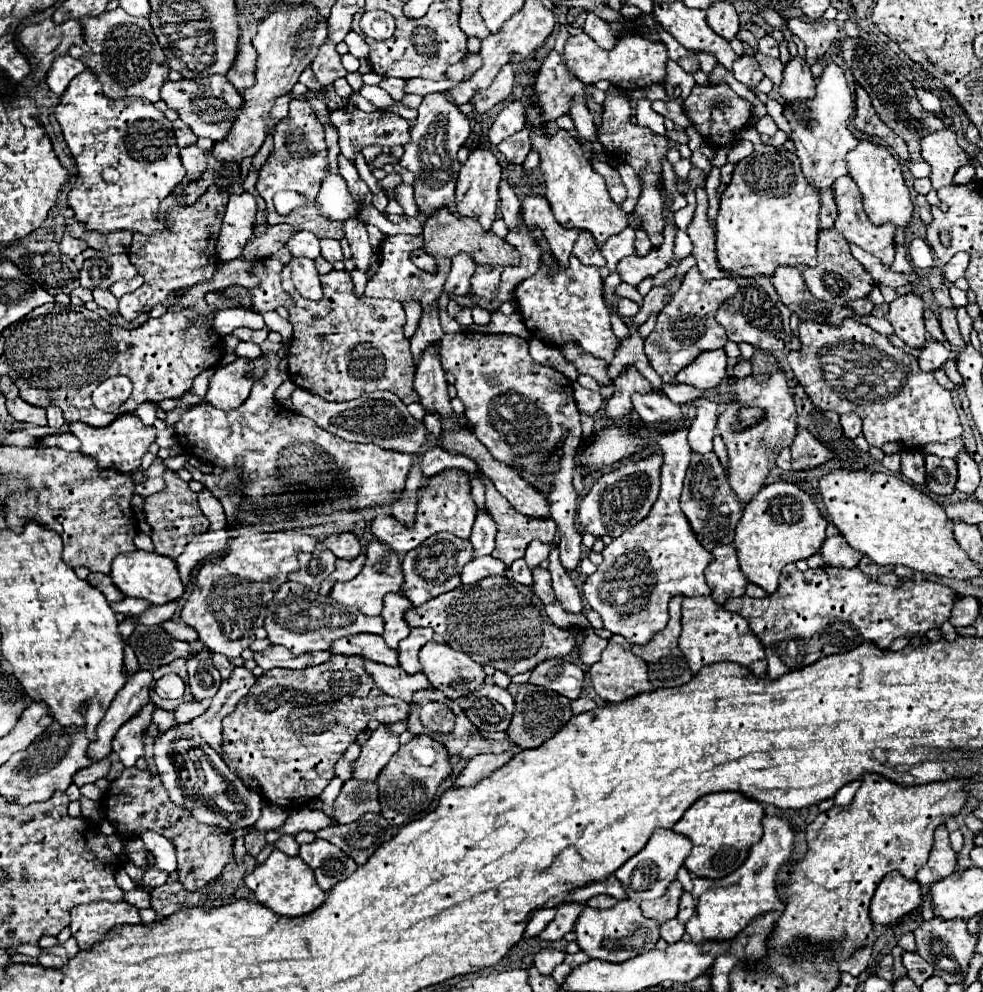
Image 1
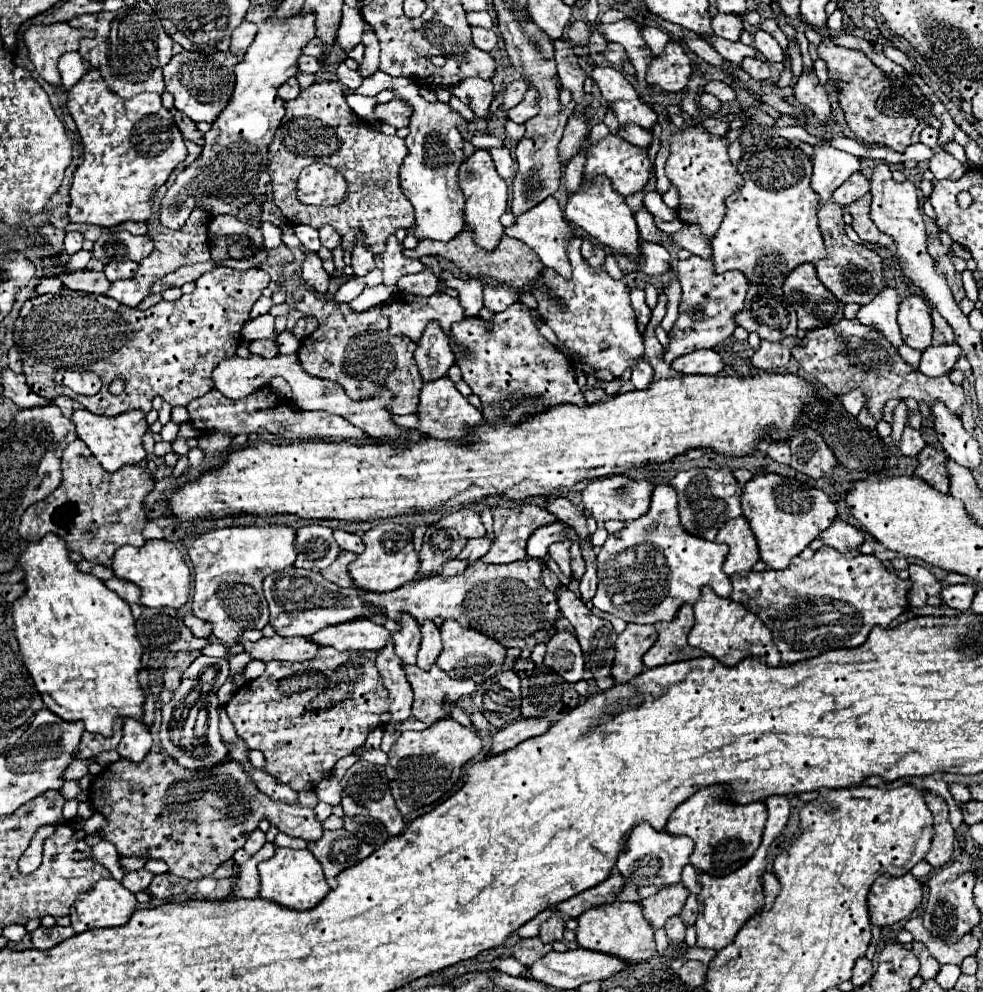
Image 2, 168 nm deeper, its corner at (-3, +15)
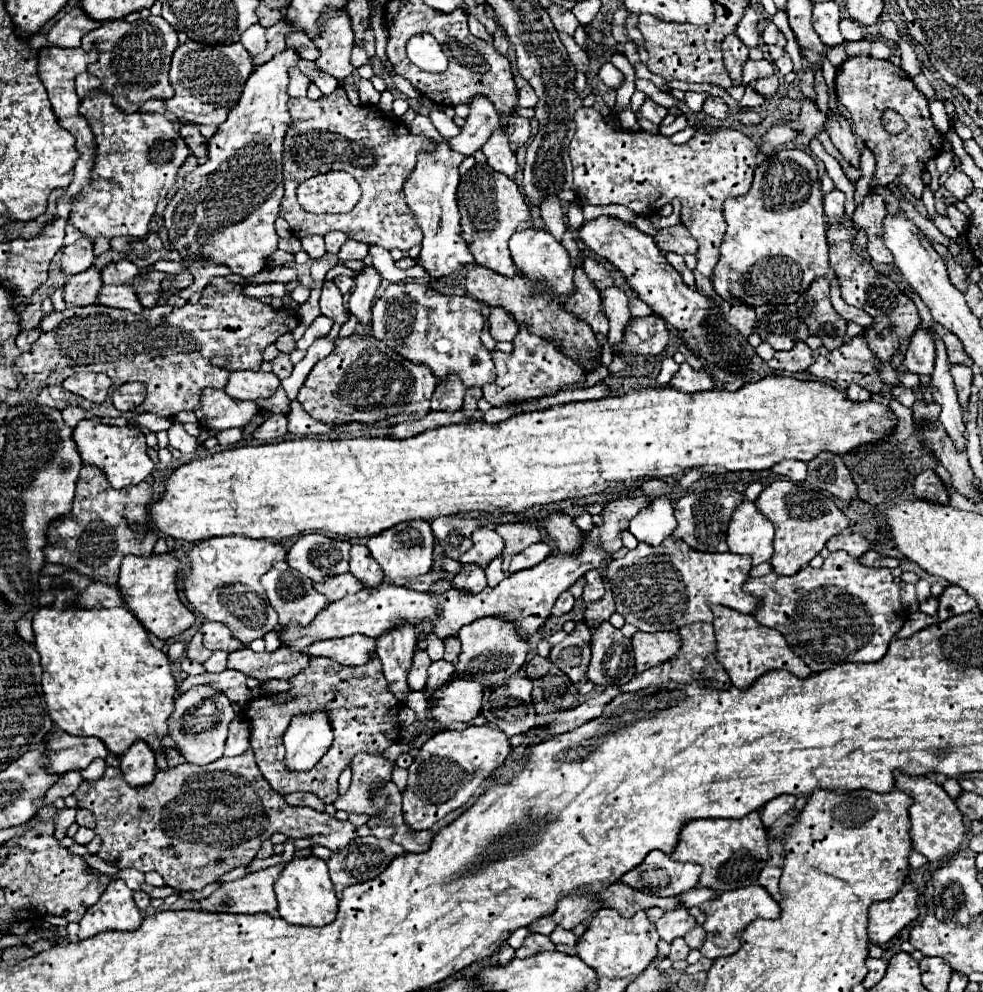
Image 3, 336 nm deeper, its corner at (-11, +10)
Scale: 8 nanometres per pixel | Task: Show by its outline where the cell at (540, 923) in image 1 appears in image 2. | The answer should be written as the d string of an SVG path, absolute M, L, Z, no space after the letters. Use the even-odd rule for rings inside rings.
M546 909L546 911L542 911L538 917L534 917L532 921L528 921L528 923L524 923L518 931L516 931L516 935L520 935L520 937L534 937L534 935L538 935L538 931L540 931L540 925L550 917L550 913L552 913L554 909Z

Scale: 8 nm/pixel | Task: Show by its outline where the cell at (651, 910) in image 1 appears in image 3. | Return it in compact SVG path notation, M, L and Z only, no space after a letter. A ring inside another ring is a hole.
M686 908L666 912L666 914L656 922L656 930L658 930L660 938L666 940L666 942L672 942L672 940L676 940L676 938L686 936L694 926L696 926L696 922L694 922L694 918L688 914Z

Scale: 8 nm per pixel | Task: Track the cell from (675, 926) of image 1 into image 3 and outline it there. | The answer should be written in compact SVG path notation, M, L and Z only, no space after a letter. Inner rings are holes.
M676 938L676 940L672 942L672 948L670 948L668 958L670 958L670 960L684 960L684 958L688 956L688 952L690 952L690 948L686 946L684 938Z

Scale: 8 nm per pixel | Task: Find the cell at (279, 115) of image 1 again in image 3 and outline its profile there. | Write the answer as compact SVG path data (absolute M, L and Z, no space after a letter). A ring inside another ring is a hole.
M298 66L290 68L290 86L288 86L288 94L290 94L292 98L296 98L296 96L306 96L308 84L310 84L308 76L304 76L304 74L298 70Z

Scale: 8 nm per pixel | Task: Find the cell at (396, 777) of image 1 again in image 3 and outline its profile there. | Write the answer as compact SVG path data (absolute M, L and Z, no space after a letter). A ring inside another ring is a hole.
M470 726L466 730L438 732L418 752L408 768L408 788L404 792L404 822L410 830L420 832L432 828L448 812L466 804L476 788L504 764L512 752L510 738L498 728Z

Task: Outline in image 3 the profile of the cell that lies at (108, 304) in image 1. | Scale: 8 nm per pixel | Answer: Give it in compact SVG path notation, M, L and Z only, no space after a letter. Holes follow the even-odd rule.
M90 268L82 274L74 274L68 278L64 286L64 300L72 306L88 306L96 302L100 288L102 288L100 272L96 272L96 268Z

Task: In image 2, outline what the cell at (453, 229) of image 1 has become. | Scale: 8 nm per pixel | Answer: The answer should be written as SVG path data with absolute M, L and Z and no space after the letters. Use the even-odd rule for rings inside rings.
M464 229L464 233L458 233L458 237L454 237L454 241L450 241L450 243L448 241L446 243L442 243L442 241L418 241L416 249L403 248L402 252L406 257L410 258L420 258L424 257L424 255L440 255L440 257L446 257L446 259L454 261L470 277L482 277L484 281L488 277L492 277L496 281L512 283L514 289L520 289L526 283L532 287L534 279L544 269L544 265L540 263L538 255L528 245L524 245L522 241L504 235L502 241L498 243L498 249L486 251L486 249L478 249L478 245L474 245L474 235L470 233L470 229Z

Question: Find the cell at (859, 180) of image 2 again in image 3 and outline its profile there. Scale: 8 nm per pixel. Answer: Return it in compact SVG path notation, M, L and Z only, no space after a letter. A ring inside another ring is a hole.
M856 56L848 58L838 68L836 96L838 102L848 110L856 136L862 138L864 144L874 152L878 162L876 178L880 180L880 184L888 186L890 182L900 178L904 186L912 192L912 196L920 200L924 190L922 172L926 168L926 162L942 152L942 140L944 140L944 136L932 122L928 100L924 98L924 94L916 90L916 86L900 66L894 66L888 60L876 60L872 56ZM888 108L902 114L902 118L908 122L908 128L896 136L888 134L880 124L882 112Z

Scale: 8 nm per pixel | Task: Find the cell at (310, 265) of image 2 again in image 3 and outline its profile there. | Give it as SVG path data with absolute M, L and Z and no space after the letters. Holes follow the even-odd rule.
M324 282L322 296L320 296L320 308L322 308L324 316L328 316L332 322L336 322L340 326L346 324L350 318L350 312L344 308L342 294L334 282Z

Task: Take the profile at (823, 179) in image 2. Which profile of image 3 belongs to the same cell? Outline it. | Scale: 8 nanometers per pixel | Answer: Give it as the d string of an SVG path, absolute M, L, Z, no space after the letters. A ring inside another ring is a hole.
M838 190L824 196L824 212L826 212L830 222L842 220L842 216L844 216L844 200L846 200L844 194L838 192Z

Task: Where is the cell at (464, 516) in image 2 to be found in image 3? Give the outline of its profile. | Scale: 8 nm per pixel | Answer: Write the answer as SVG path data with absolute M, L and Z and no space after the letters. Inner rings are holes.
M478 528L472 536L474 540L474 546L470 548L470 552L462 554L462 558L458 558L462 564L476 564L476 566L482 566L486 568L504 548L504 542L502 538L496 534L496 530L492 528Z

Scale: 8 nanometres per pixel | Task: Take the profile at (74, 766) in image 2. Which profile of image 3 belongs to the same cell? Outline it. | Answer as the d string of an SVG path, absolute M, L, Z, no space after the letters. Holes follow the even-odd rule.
M78 770L62 774L62 776L58 778L58 782L46 792L46 798L42 798L42 802L34 802L34 806L40 810L42 806L54 804L56 798L66 798L66 796L70 796L70 794L80 786L80 782L82 782L82 776L80 776Z

